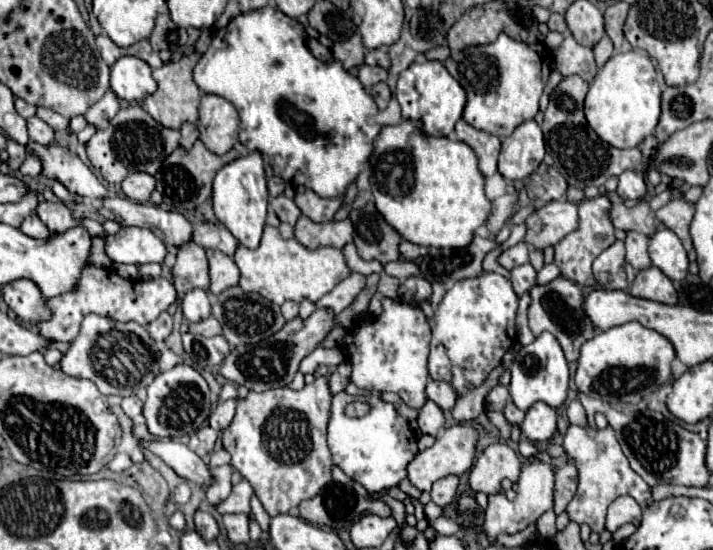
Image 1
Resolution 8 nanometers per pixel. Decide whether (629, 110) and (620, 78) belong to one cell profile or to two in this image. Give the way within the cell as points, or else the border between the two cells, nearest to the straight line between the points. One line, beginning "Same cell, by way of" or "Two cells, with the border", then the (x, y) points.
Same cell, by way of (628, 94)

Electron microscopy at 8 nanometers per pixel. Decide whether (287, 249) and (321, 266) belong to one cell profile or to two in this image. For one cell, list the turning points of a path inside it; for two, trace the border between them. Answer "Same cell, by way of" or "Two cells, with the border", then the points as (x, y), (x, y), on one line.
Same cell, by way of (303, 255)

